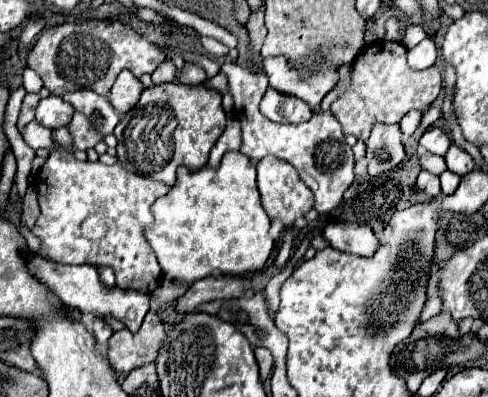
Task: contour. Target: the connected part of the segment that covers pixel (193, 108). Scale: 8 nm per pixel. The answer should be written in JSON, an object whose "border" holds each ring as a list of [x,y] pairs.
{"border":[[[163,83],[147,87],[141,93],[133,111],[115,127],[117,159],[127,171],[163,181],[173,187],[177,181],[177,167],[185,165],[191,171],[199,171],[207,165],[209,151],[225,129],[225,111],[221,107],[221,93],[203,85]]]}

